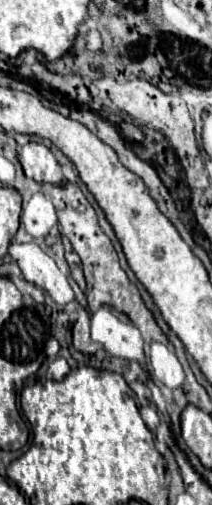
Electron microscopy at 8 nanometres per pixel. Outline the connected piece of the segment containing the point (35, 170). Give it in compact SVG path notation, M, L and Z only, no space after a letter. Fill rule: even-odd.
M42 143L24 145L20 151L20 163L24 167L24 173L36 183L50 183L56 187L62 187L66 183L60 163Z

